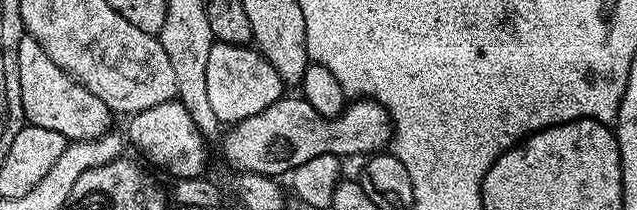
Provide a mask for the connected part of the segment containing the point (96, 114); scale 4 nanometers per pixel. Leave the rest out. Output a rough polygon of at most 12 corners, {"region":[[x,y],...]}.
{"region":[[24,34],[24,120],[68,141],[100,139],[113,113]]}

